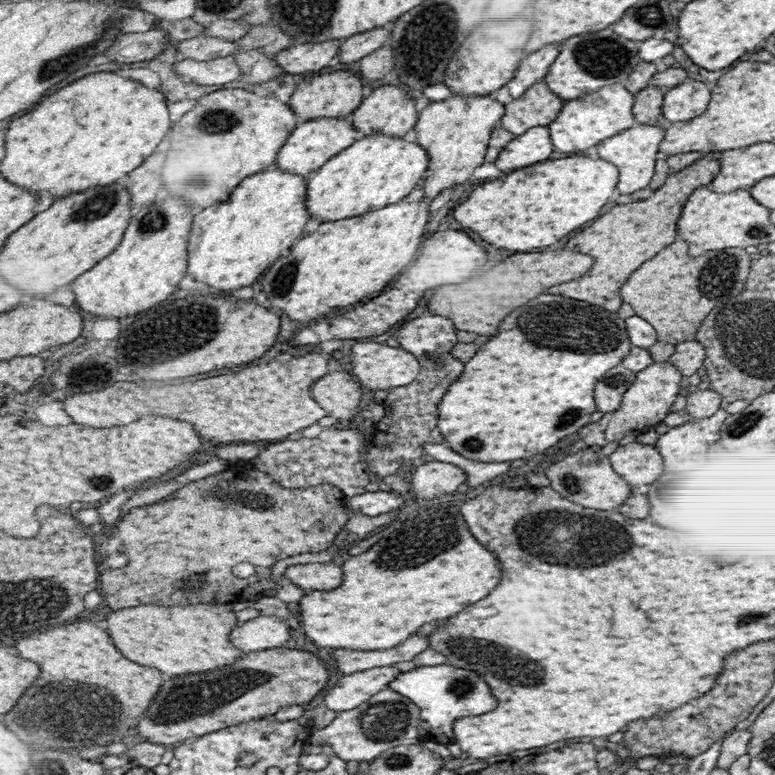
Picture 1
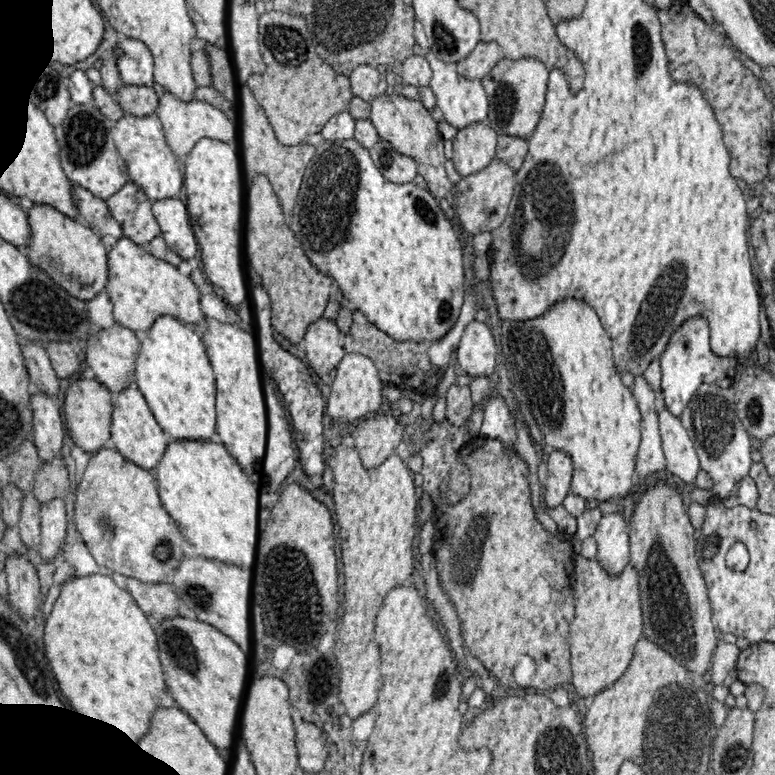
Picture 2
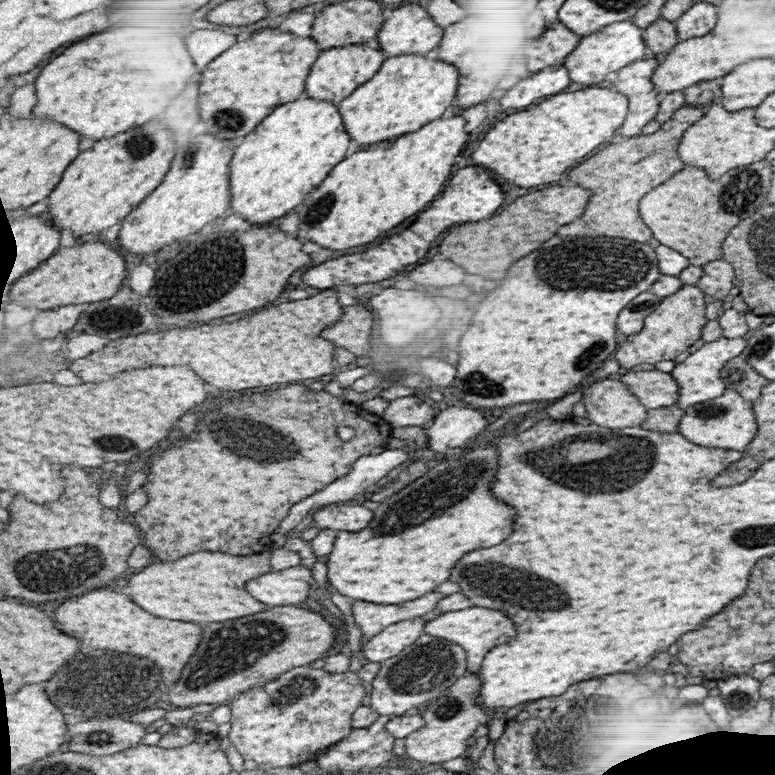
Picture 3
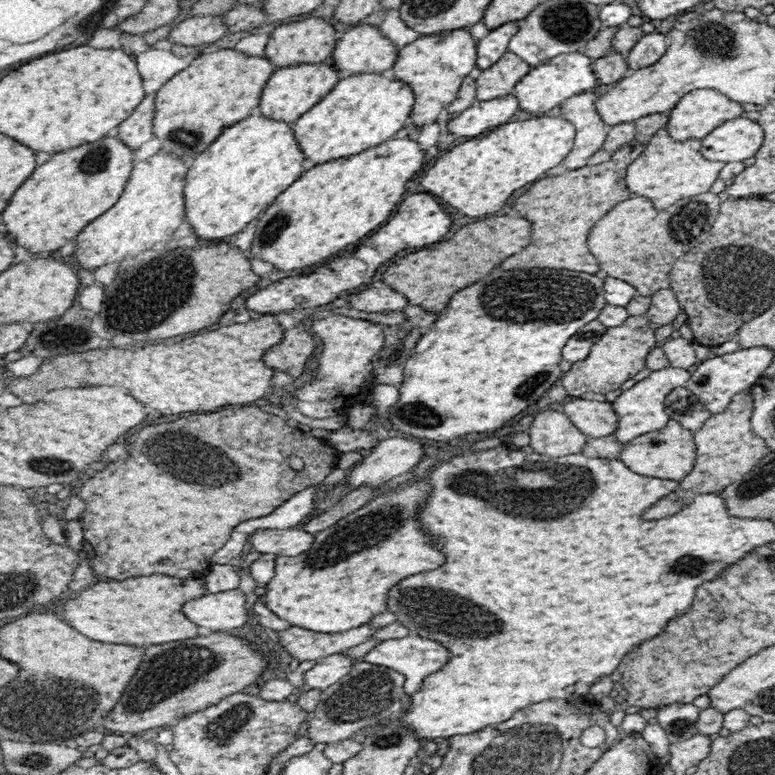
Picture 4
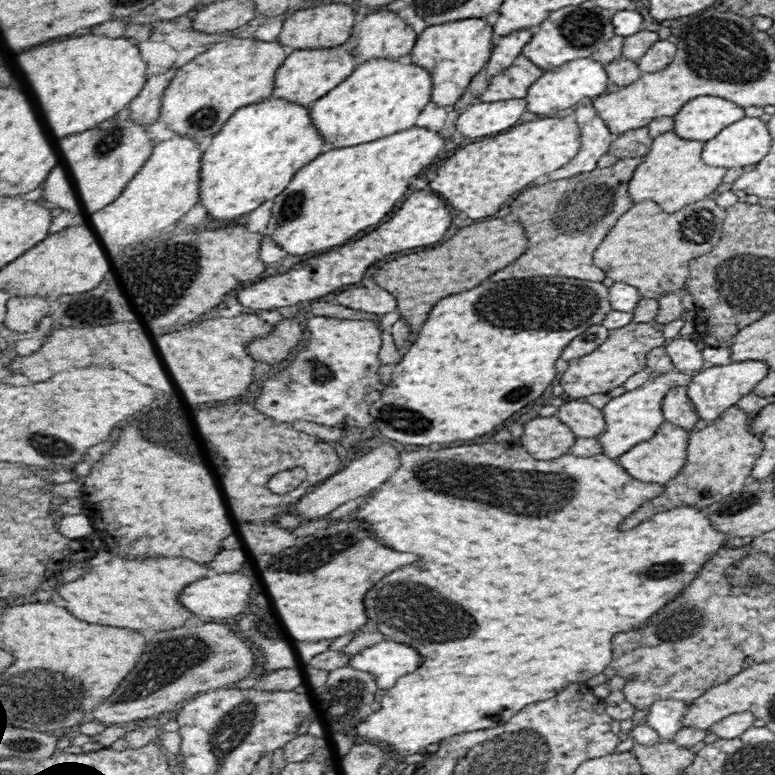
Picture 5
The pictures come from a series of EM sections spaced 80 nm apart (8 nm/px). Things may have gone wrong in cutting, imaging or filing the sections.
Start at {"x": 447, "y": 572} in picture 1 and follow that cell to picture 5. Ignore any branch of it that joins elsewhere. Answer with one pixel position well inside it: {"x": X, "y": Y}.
{"x": 316, "y": 591}

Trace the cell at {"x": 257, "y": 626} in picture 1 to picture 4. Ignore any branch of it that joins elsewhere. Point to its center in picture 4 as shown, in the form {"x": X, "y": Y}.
{"x": 217, "y": 612}

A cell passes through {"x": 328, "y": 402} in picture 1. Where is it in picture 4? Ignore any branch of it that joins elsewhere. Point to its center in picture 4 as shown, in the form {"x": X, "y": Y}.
{"x": 292, "y": 355}

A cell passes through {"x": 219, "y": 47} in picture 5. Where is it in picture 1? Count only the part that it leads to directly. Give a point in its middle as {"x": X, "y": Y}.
{"x": 233, "y": 134}

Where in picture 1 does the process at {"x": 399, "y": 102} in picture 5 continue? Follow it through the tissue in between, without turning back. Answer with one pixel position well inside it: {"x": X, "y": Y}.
{"x": 376, "y": 171}

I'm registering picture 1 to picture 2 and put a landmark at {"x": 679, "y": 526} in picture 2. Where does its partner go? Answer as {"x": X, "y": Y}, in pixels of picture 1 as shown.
{"x": 274, "y": 698}

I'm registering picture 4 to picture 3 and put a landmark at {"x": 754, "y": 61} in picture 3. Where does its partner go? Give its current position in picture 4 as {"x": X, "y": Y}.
{"x": 703, "y": 91}

